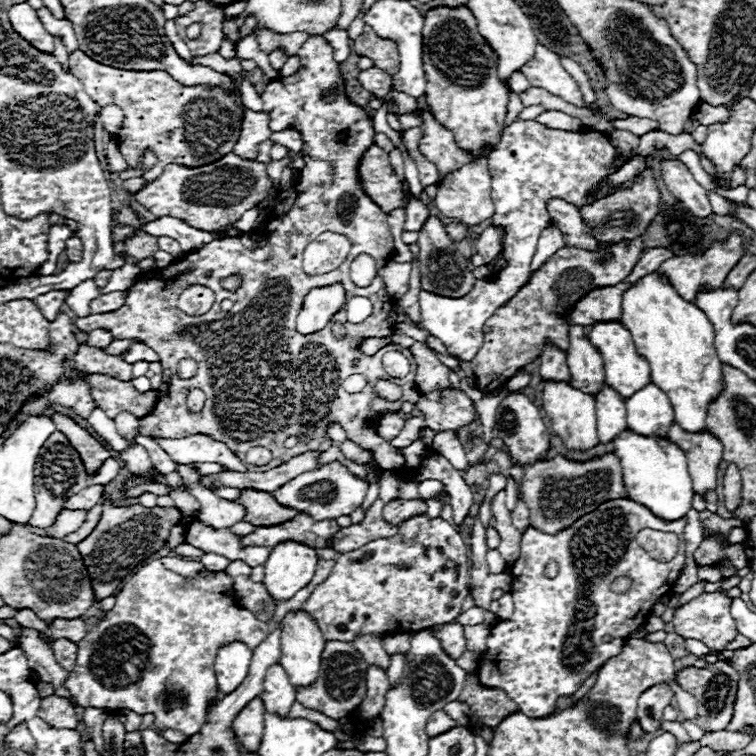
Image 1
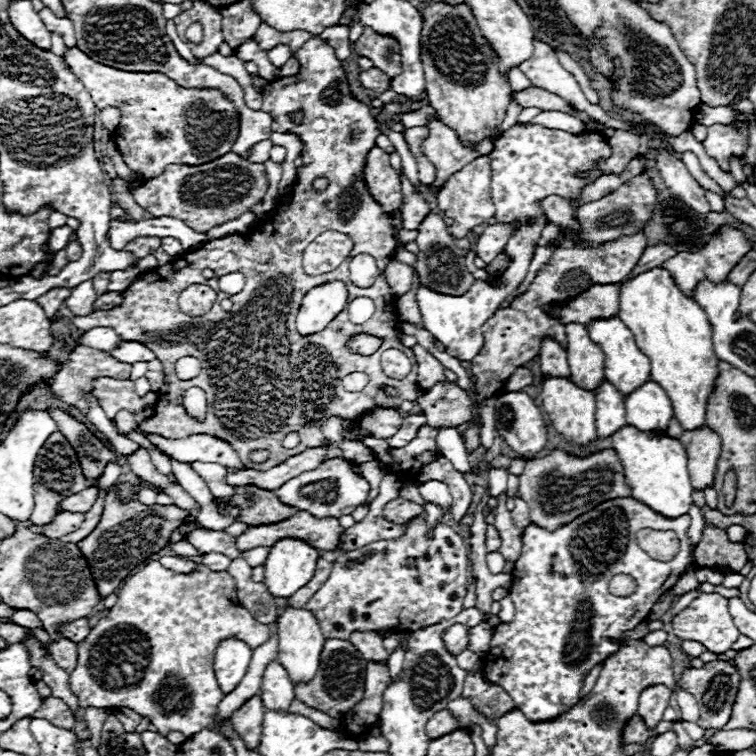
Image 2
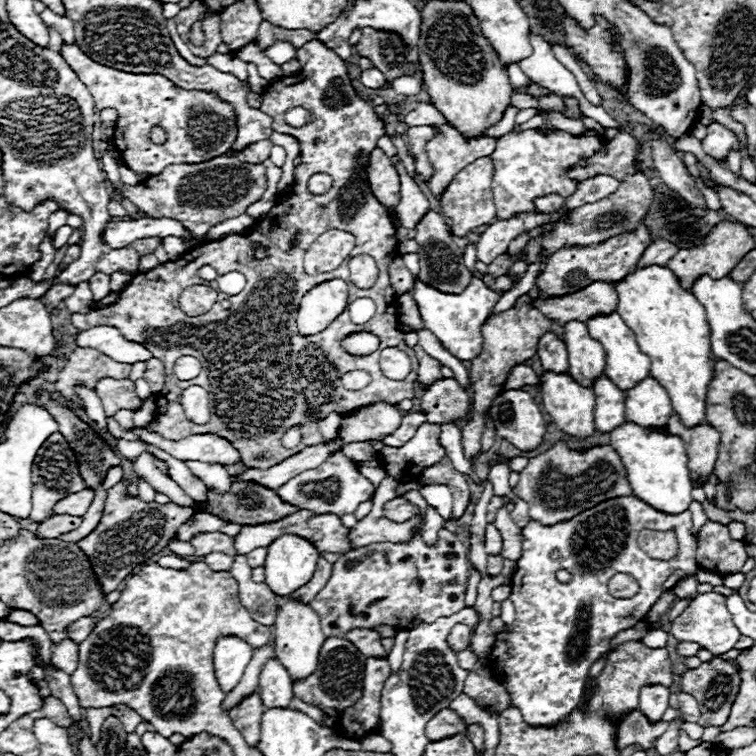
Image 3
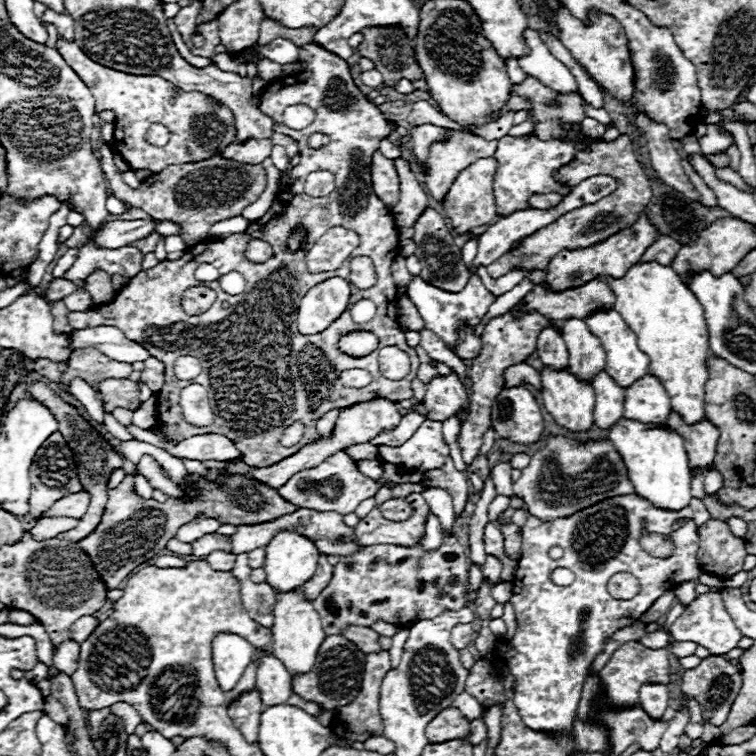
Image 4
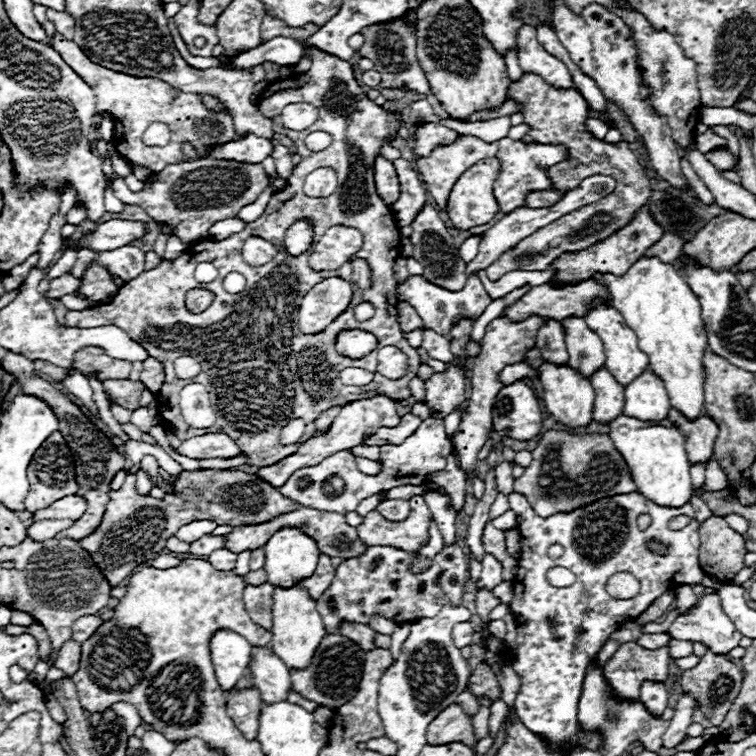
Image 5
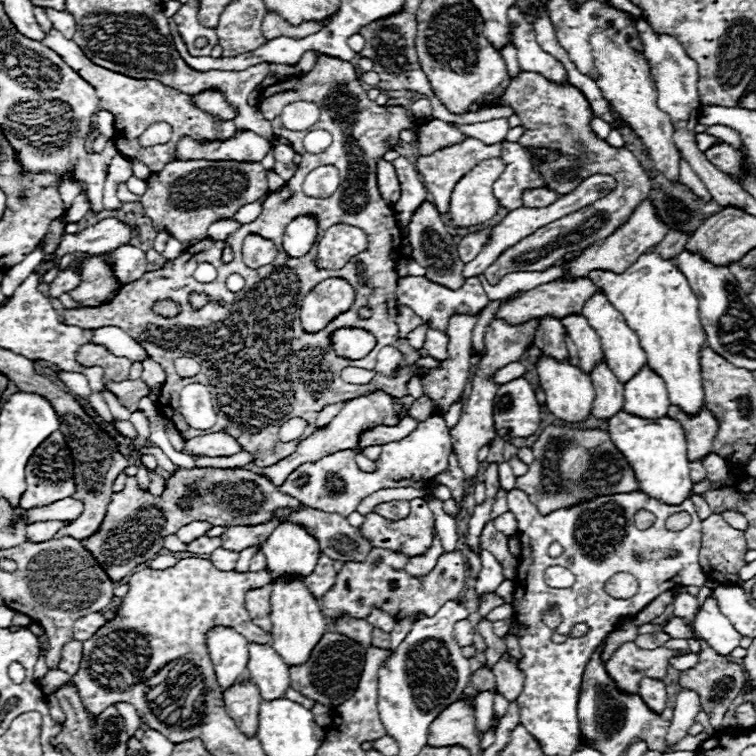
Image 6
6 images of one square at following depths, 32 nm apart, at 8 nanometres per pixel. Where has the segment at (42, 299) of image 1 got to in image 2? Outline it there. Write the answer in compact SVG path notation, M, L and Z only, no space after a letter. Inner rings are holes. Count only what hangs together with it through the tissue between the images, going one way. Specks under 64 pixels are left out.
M54 288L54 290L46 292L44 296L40 296L36 302L44 308L48 318L54 318L58 314L58 308L62 306L62 302L70 296L70 292L72 292L70 288Z

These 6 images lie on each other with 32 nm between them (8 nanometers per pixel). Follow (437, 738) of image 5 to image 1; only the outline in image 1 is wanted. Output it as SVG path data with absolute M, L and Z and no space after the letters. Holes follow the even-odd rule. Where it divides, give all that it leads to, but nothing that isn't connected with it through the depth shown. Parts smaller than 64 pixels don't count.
M438 710L438 712L434 712L430 718L428 718L428 722L426 722L426 732L430 734L430 736L434 736L434 734L438 734L438 732L446 732L446 728L452 728L456 722L444 712L444 710Z

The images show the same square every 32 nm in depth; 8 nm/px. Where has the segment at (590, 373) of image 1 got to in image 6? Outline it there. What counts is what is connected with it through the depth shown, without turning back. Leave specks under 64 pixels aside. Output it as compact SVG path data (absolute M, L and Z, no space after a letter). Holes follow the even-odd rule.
M570 314L562 320L566 328L566 344L568 344L568 354L570 362L578 368L582 368L586 374L594 370L596 364L604 362L604 352L598 334L588 326L584 316Z

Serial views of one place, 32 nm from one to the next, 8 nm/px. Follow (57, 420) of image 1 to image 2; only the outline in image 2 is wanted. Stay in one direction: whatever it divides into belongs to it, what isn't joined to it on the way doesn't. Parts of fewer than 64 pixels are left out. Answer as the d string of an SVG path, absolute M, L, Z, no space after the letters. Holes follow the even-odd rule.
M52 408L50 416L58 424L58 430L66 436L66 440L70 440L70 446L80 454L78 458L88 480L96 480L110 460L118 460L110 448L106 448L84 424L80 424L70 414Z

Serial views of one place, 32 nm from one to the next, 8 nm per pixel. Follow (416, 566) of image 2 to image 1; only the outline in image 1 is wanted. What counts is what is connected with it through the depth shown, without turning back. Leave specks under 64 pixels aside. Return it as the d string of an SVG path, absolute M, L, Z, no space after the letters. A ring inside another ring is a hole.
M418 514L400 522L394 536L378 538L358 550L340 554L330 576L314 588L300 610L304 610L318 624L326 642L352 642L358 634L376 634L378 638L384 638L384 634L418 632L430 626L452 622L460 614L462 602L470 592L470 566L472 562L468 558L468 546L452 524L444 518L432 520L426 514Z

